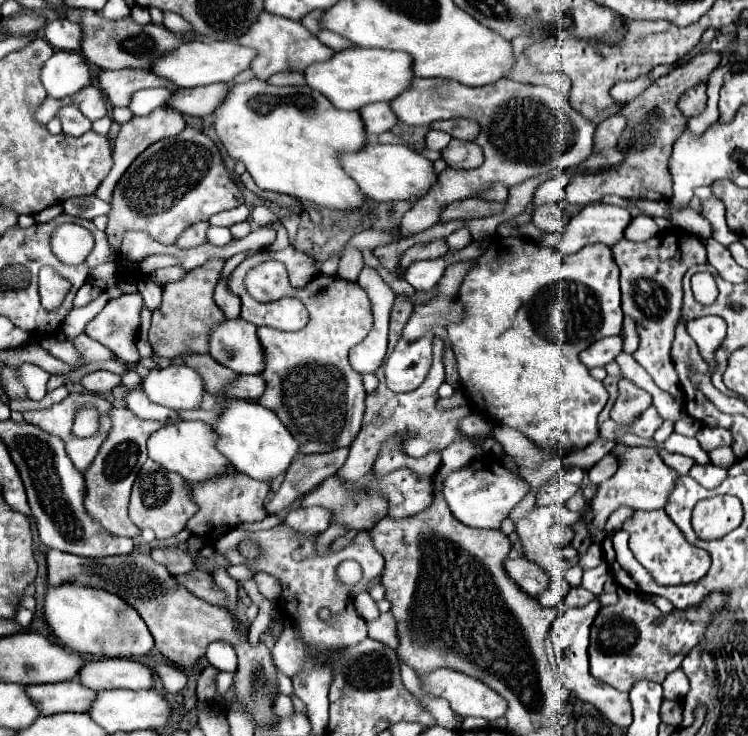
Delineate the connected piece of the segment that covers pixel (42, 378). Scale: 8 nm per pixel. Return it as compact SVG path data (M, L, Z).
M24 363L18 368L19 380L26 386L31 400L39 401L46 395L46 386L50 376L41 368L29 363Z

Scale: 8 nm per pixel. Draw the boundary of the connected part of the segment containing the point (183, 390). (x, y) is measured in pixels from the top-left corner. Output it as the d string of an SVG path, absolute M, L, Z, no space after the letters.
M176 364L150 370L146 378L142 378L140 388L152 402L172 410L198 408L204 394L204 384L198 372Z

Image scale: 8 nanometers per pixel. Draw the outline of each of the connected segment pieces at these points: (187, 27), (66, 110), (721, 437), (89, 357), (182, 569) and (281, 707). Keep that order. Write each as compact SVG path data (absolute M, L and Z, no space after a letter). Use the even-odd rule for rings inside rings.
M166 12L164 14L164 26L172 32L194 32L194 26L190 22L186 22L182 16L174 14L174 12Z
M68 104L68 106L60 108L56 118L62 122L62 130L68 136L80 136L80 134L88 132L92 126L92 122L80 112L78 104Z
M702 428L698 434L696 434L696 440L700 442L700 446L704 450L712 450L716 446L730 446L730 432L724 430L724 428Z
M86 334L76 336L76 338L72 340L72 344L74 344L76 350L82 354L84 364L94 362L94 360L108 360L108 358L112 358L112 352L110 352L106 346L98 344L94 338L90 338L90 336L86 336Z
M178 546L156 548L156 550L150 552L150 556L152 556L154 562L166 566L172 576L176 576L176 574L186 574L186 572L190 572L190 570L196 568L196 564L192 562L192 558L190 558L182 548L178 548ZM172 568L176 568L176 570L172 570Z
M278 692L278 696L276 696L274 700L276 700L276 702L272 704L272 710L274 710L278 716L290 716L290 714L294 712L292 702L290 702L290 698L288 698L286 694L280 694L280 692Z

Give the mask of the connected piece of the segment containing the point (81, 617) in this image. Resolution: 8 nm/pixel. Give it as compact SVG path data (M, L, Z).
M62 584L48 588L44 594L44 620L56 642L78 654L94 658L132 658L144 656L154 648L154 640L140 614L120 596L78 584Z

